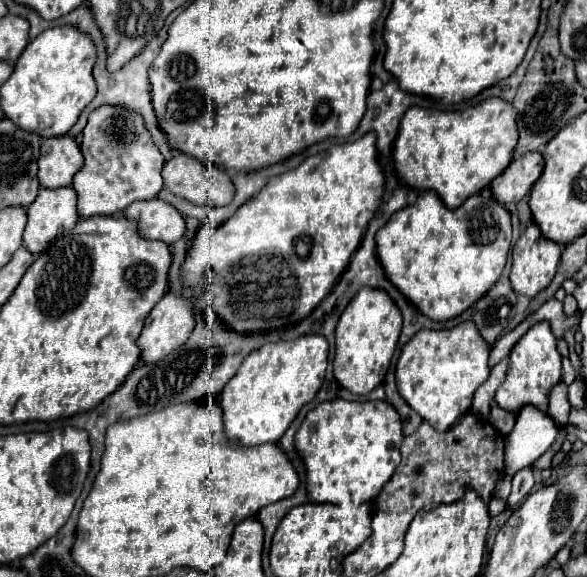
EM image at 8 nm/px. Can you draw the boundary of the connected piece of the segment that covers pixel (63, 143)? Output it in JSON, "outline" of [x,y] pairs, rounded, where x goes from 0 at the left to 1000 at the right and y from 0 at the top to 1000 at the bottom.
{"outline":[[[123,236],[75,239],[65,277],[65,312],[72,326],[119,322],[126,302],[140,291],[143,274],[136,250]]]}

